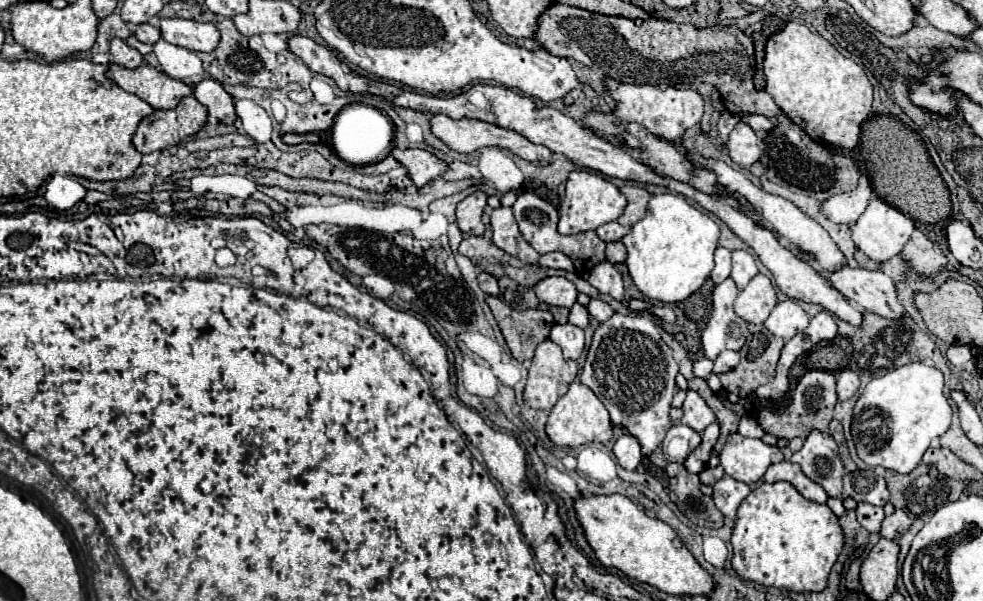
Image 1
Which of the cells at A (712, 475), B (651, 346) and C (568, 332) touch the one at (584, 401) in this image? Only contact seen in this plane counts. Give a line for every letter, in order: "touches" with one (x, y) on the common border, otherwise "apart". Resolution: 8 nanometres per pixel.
A: apart
B: touches (598, 400)
C: apart

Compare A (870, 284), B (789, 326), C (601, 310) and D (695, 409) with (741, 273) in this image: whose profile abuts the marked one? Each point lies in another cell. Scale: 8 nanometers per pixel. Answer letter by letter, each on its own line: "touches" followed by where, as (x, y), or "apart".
A: apart
B: apart
C: apart
D: apart

